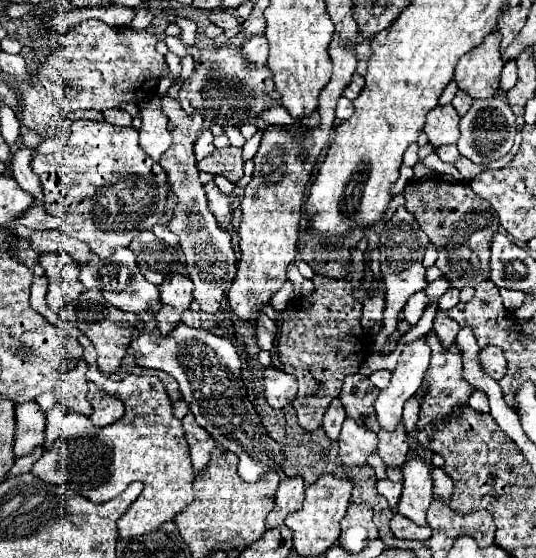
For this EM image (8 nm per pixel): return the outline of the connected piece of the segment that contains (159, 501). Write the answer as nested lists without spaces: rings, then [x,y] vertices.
[[[88,363],[88,367],[88,379],[98,387],[106,387],[108,395],[118,397],[124,403],[126,413],[116,423],[100,429],[96,429],[88,417],[74,415],[74,419],[82,419],[80,425],[76,421],[76,437],[54,441],[54,445],[34,463],[32,473],[46,483],[68,487],[94,503],[114,499],[130,483],[140,481],[144,483],[144,491],[126,515],[118,519],[118,532],[124,539],[152,533],[162,523],[172,521],[194,499],[192,483],[196,475],[190,463],[190,449],[182,423],[172,415],[172,403],[158,377],[126,375],[124,379],[114,381],[104,377],[94,363]]]

